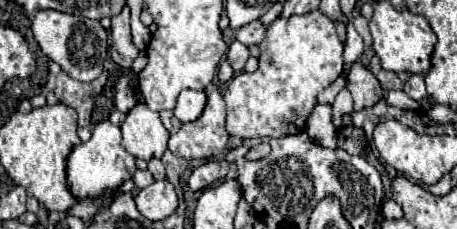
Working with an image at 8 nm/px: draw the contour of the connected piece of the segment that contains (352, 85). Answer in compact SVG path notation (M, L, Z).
M355 63L351 67L351 73L347 75L347 89L353 95L355 111L365 109L365 107L373 107L383 97L379 81L363 63Z

